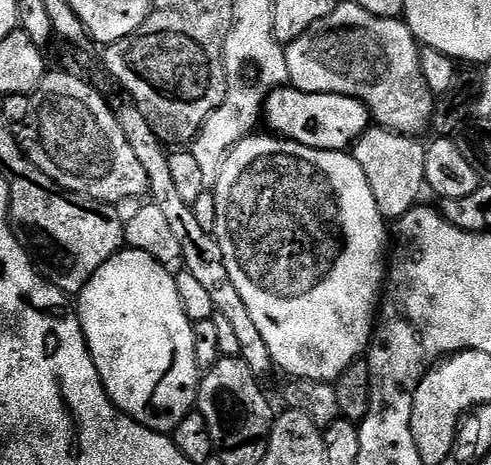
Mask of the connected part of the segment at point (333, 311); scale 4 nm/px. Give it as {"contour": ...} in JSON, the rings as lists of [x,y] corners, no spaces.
{"contour":[[[254,133],[249,138],[241,140],[223,161],[219,181],[212,190],[217,215],[212,234],[220,245],[224,269],[228,269],[232,285],[236,285],[244,305],[248,305],[248,313],[252,313],[252,321],[256,321],[256,329],[260,329],[264,345],[268,345],[268,353],[274,358],[275,368],[283,367],[290,377],[298,381],[336,381],[350,365],[359,362],[367,354],[376,330],[376,308],[384,294],[388,274],[388,223],[383,219],[380,209],[376,209],[376,197],[372,197],[368,177],[364,177],[364,169],[360,169],[353,154],[346,151],[312,149],[270,133],[265,134]]]}

